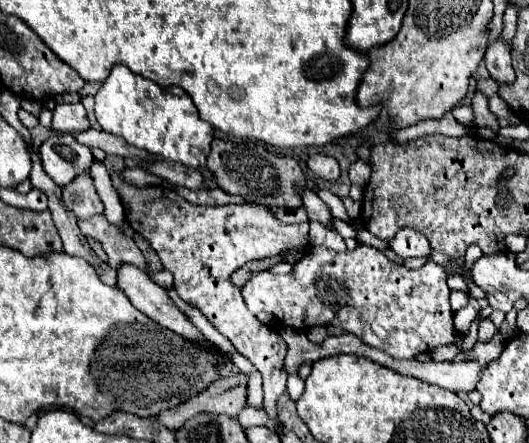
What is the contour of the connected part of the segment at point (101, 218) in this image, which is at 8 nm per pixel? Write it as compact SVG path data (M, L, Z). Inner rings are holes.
M103 213L99 215L93 215L91 219L83 219L79 221L79 229L85 237L93 237L97 239L103 249L107 251L109 255L109 265L115 269L119 263L131 263L131 265L137 265L141 269L147 267L139 247L135 245L135 241L125 235L123 231L119 231L119 227L111 225Z

